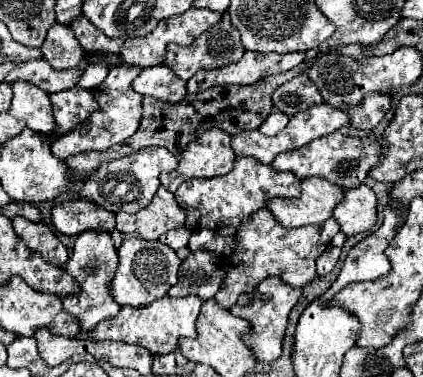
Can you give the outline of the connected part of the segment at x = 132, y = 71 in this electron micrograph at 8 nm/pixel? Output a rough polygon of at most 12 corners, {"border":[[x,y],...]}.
{"border":[[112,67],[98,109],[52,143],[58,159],[104,151],[138,131],[142,67]]}

